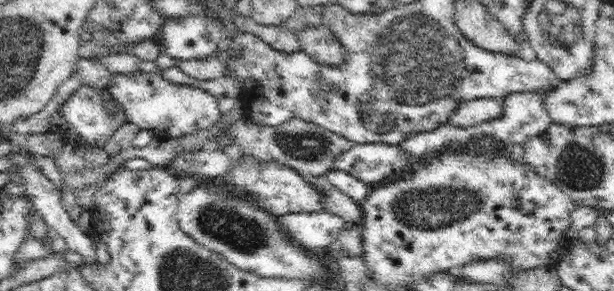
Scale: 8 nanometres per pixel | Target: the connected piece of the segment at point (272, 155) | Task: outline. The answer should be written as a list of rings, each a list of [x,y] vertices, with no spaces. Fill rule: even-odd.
[[[243,116],[229,128],[225,128],[225,145],[233,144],[239,148],[241,154],[248,154],[259,161],[270,162],[291,167],[301,174],[301,177],[318,178],[326,171],[334,168],[336,156],[347,152],[354,142],[339,134],[334,134],[311,122],[305,122],[301,118],[292,120],[273,127],[257,125],[251,119]]]

